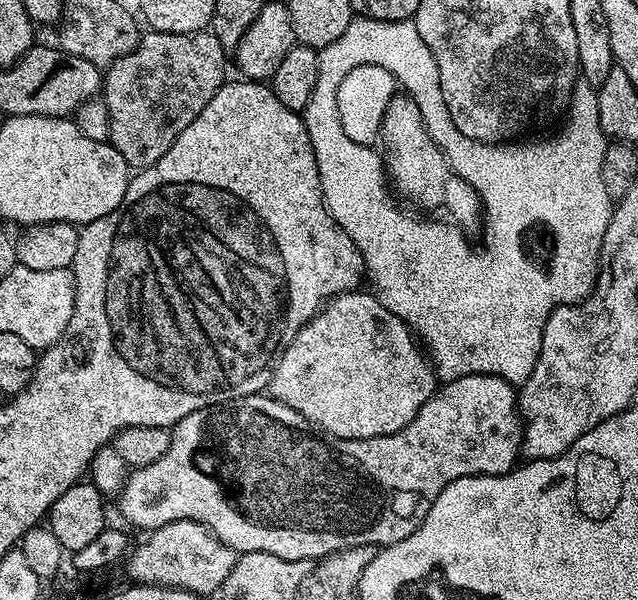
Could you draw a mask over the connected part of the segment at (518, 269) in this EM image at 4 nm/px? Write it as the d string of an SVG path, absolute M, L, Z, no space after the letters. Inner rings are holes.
M355 16L351 20L351 24L347 24L347 32L343 32L343 36L339 36L339 40L335 40L335 44L327 44L321 50L317 51L317 59L319 60L319 76L315 76L315 92L311 92L311 100L307 100L307 108L303 112L305 127L307 128L307 136L311 136L311 148L315 148L315 160L317 161L317 167L319 168L319 180L321 181L321 191L323 192L325 207L328 208L331 212L331 216L335 220L335 224L339 224L339 228L343 228L343 232L347 232L347 236L351 236L351 240L355 240L355 244L359 248L359 252L365 261L365 273L367 275L367 282L370 282L370 284L373 285L373 287L371 287L371 293L373 297L379 300L379 304L383 304L383 308L387 308L387 312L391 312L395 316L399 316L399 320L403 320L405 323L407 323L407 325L409 325L409 329L412 330L414 335L416 335L416 337L419 339L420 345L427 351L428 357L433 363L433 369L437 371L437 377L442 383L447 383L451 380L455 380L459 376L471 376L472 374L490 374L491 376L499 376L503 380L507 380L515 388L520 387L522 382L526 382L526 380L528 380L528 378L531 376L531 372L535 368L537 357L541 351L543 328L550 321L553 311L556 310L559 306L576 306L578 302L581 302L586 296L588 296L588 294L590 294L590 292L593 290L593 281L595 281L597 278L597 263L601 257L601 241L603 240L603 232L607 232L607 224L609 223L609 216L611 213L611 199L609 199L607 196L607 188L603 188L603 156L607 152L609 142L607 141L605 133L603 132L603 124L599 124L599 100L588 89L578 89L576 91L575 97L572 99L572 101L570 101L567 107L567 115L569 114L569 119L566 120L565 128L562 130L561 135L559 135L558 138L549 138L546 140L546 142L529 142L526 144L526 146L517 146L521 144L494 144L491 142L480 142L479 140L471 140L471 136L463 136L463 132L459 132L459 128L455 128L455 124L451 120L451 116L447 112L445 101L443 100L443 88L441 87L441 81L439 80L439 68L431 56L431 48L427 48L427 44L423 44L423 40L419 36L416 21L406 20L403 22L384 22L383 20L375 20L374 18ZM358 68L380 68L382 70L386 70L390 76L396 78L398 87L400 87L404 93L408 94L409 97L413 99L414 104L417 105L419 112L423 116L423 124L427 128L427 132L431 136L431 140L435 140L437 149L443 152L443 156L446 158L446 160L449 161L450 168L452 168L463 180L467 180L467 184L471 184L471 188L475 188L475 192L481 198L481 208L483 211L483 231L485 230L485 238L487 241L489 241L489 250L472 250L472 248L469 247L468 240L465 239L468 237L466 237L466 235L462 233L462 231L458 229L456 225L449 224L449 227L447 227L445 230L443 223L432 222L432 220L429 219L432 217L422 216L420 213L414 212L409 208L400 210L400 208L397 207L395 203L393 203L394 195L391 193L390 187L387 185L387 175L385 173L382 155L378 153L378 151L372 146L355 144L355 140L351 140L351 136L347 136L347 132L343 132L343 128L339 124L339 112L337 111L337 105L335 104L335 92L339 92L340 82L349 77L349 75Z

